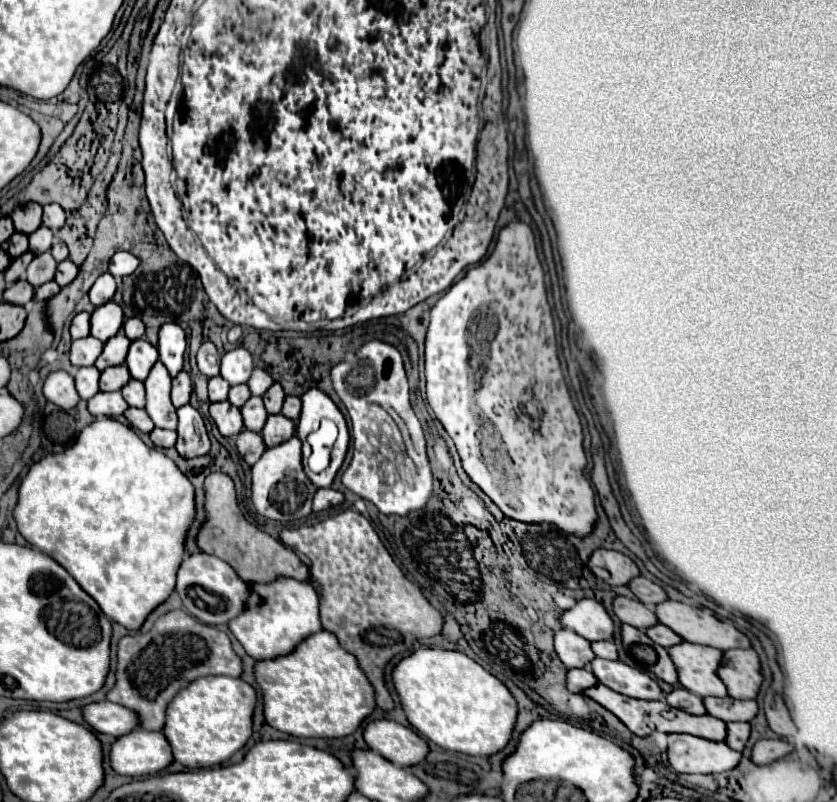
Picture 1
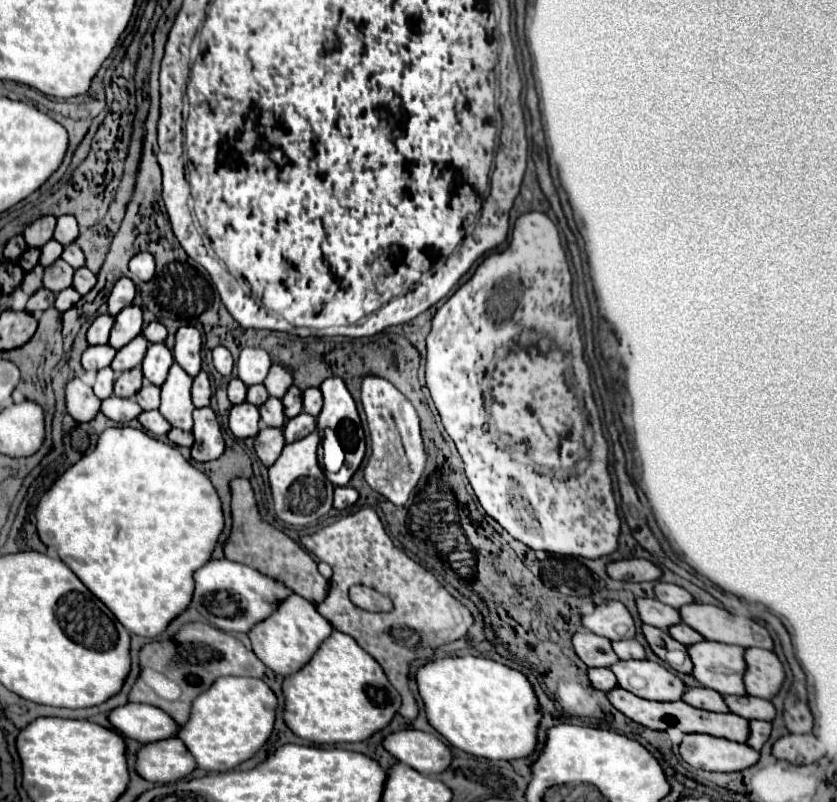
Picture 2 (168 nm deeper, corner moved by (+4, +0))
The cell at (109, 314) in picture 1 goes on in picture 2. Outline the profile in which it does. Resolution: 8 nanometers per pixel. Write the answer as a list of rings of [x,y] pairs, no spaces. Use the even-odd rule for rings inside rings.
[[[127,306],[115,316],[115,326],[111,330],[109,344],[115,350],[121,350],[131,342],[131,338],[137,338],[143,330],[143,310],[139,306]]]

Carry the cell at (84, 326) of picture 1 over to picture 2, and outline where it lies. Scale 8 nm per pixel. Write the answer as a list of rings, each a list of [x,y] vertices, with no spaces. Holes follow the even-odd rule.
[[[103,314],[103,316],[97,316],[87,332],[87,342],[91,346],[97,346],[97,344],[109,344],[109,334],[111,334],[111,328],[115,324],[115,318],[109,316],[109,314]]]

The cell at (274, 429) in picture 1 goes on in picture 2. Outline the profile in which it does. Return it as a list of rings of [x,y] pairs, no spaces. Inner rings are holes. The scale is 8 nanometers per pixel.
[[[299,414],[295,416],[293,420],[289,420],[285,426],[283,426],[283,432],[285,432],[285,440],[287,444],[295,442],[295,440],[301,440],[305,438],[307,434],[315,432],[317,430],[317,422],[315,422],[315,416],[309,416],[309,414]]]

